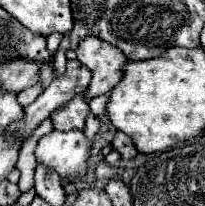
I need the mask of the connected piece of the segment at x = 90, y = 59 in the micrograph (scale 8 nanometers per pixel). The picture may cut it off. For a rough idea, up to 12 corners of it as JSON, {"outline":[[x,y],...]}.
{"outline":[[98,36],[76,54],[92,70],[88,98],[108,94],[124,78],[128,58]]}

